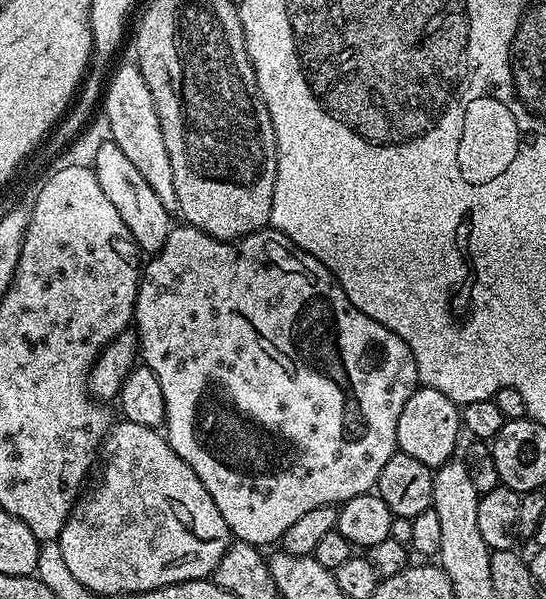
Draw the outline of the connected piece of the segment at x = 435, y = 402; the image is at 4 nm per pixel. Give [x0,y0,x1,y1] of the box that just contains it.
[396,386,462,469]

